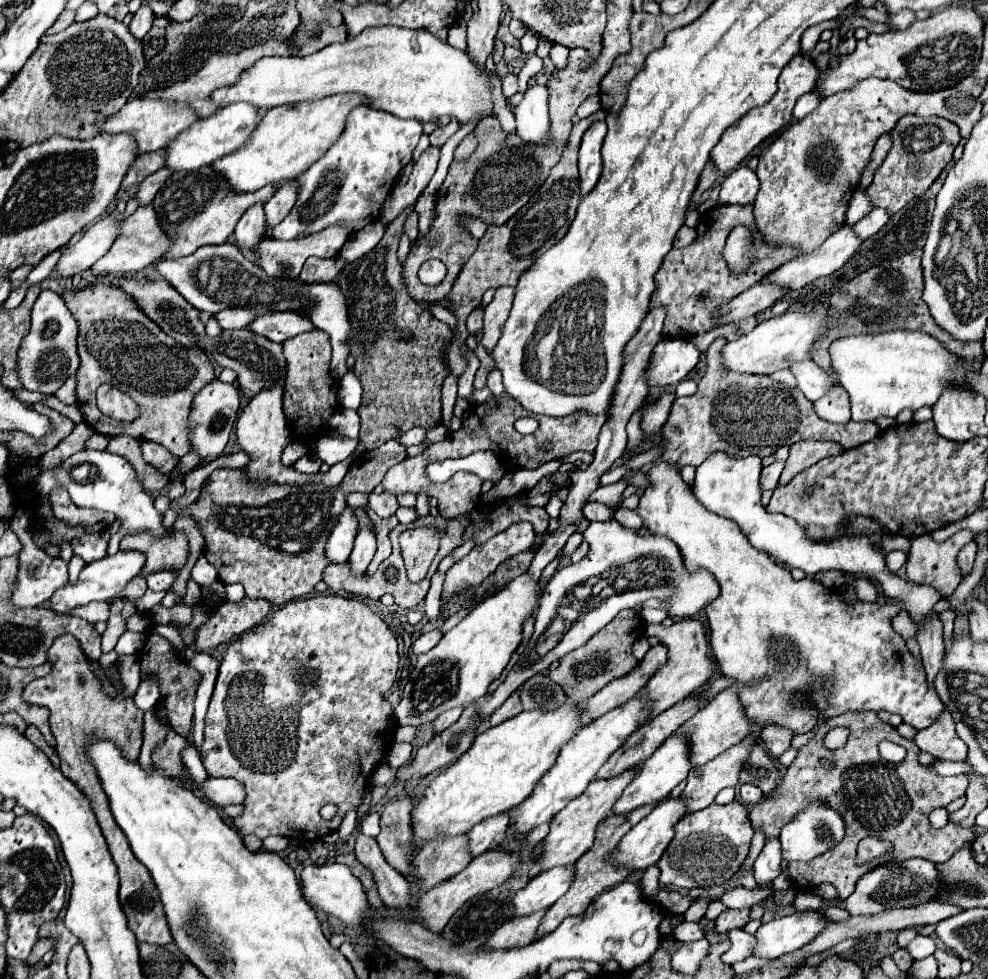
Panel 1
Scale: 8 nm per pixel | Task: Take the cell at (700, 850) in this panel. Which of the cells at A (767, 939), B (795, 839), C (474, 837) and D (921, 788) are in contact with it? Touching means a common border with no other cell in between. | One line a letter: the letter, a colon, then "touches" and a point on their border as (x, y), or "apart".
A: apart
B: apart
C: apart
D: touches (750, 821)

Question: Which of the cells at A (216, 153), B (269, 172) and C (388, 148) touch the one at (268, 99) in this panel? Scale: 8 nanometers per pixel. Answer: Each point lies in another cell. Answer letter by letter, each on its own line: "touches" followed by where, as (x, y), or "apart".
A: touches (241, 101)
B: touches (319, 99)
C: touches (393, 114)

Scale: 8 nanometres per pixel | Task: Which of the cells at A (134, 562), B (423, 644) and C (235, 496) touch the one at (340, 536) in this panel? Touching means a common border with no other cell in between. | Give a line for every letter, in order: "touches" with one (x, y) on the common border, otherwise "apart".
A: apart
B: apart
C: touches (330, 533)

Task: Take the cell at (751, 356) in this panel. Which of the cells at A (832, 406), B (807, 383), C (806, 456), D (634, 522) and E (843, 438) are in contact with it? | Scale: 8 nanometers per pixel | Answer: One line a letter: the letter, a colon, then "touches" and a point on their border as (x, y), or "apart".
A: apart
B: touches (799, 360)
C: apart
D: apart
E: touches (734, 371)

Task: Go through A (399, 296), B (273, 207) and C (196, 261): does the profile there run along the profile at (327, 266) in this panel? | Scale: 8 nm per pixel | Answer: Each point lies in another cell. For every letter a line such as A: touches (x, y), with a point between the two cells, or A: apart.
A: touches (340, 271)
B: apart
C: touches (315, 282)

